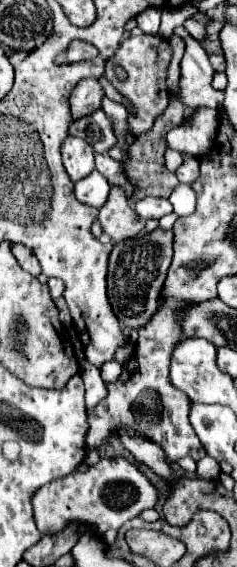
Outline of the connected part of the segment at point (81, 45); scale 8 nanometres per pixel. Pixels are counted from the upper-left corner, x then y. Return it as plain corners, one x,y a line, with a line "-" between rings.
74,40
63,54
59,54
59,56
55,58
55,62
61,66
61,64
73,64
73,62
81,62
81,60
93,58
93,56
86,55
98,55
97,48
90,43

